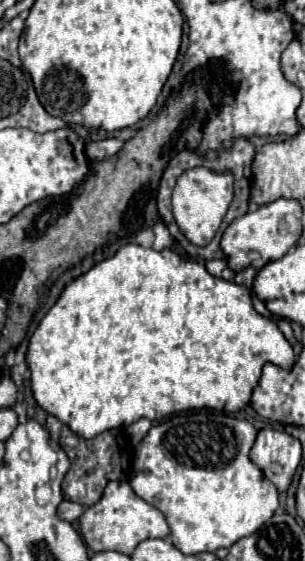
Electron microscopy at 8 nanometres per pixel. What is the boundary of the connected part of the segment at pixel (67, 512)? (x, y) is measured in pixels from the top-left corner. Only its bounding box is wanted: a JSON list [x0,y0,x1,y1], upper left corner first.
[58,500,84,522]

